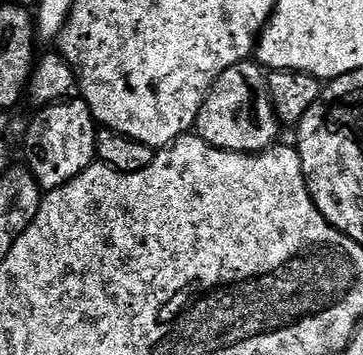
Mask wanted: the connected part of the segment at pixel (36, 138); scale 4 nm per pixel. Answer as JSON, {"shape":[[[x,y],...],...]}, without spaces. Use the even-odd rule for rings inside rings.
{"shape":[[[70,98],[61,104],[51,104],[40,109],[41,112],[29,124],[29,133],[25,136],[25,148],[29,151],[29,168],[32,179],[37,181],[41,190],[61,188],[70,184],[80,172],[87,170],[97,160],[97,133],[99,125],[94,120],[87,102],[80,98]]]}

